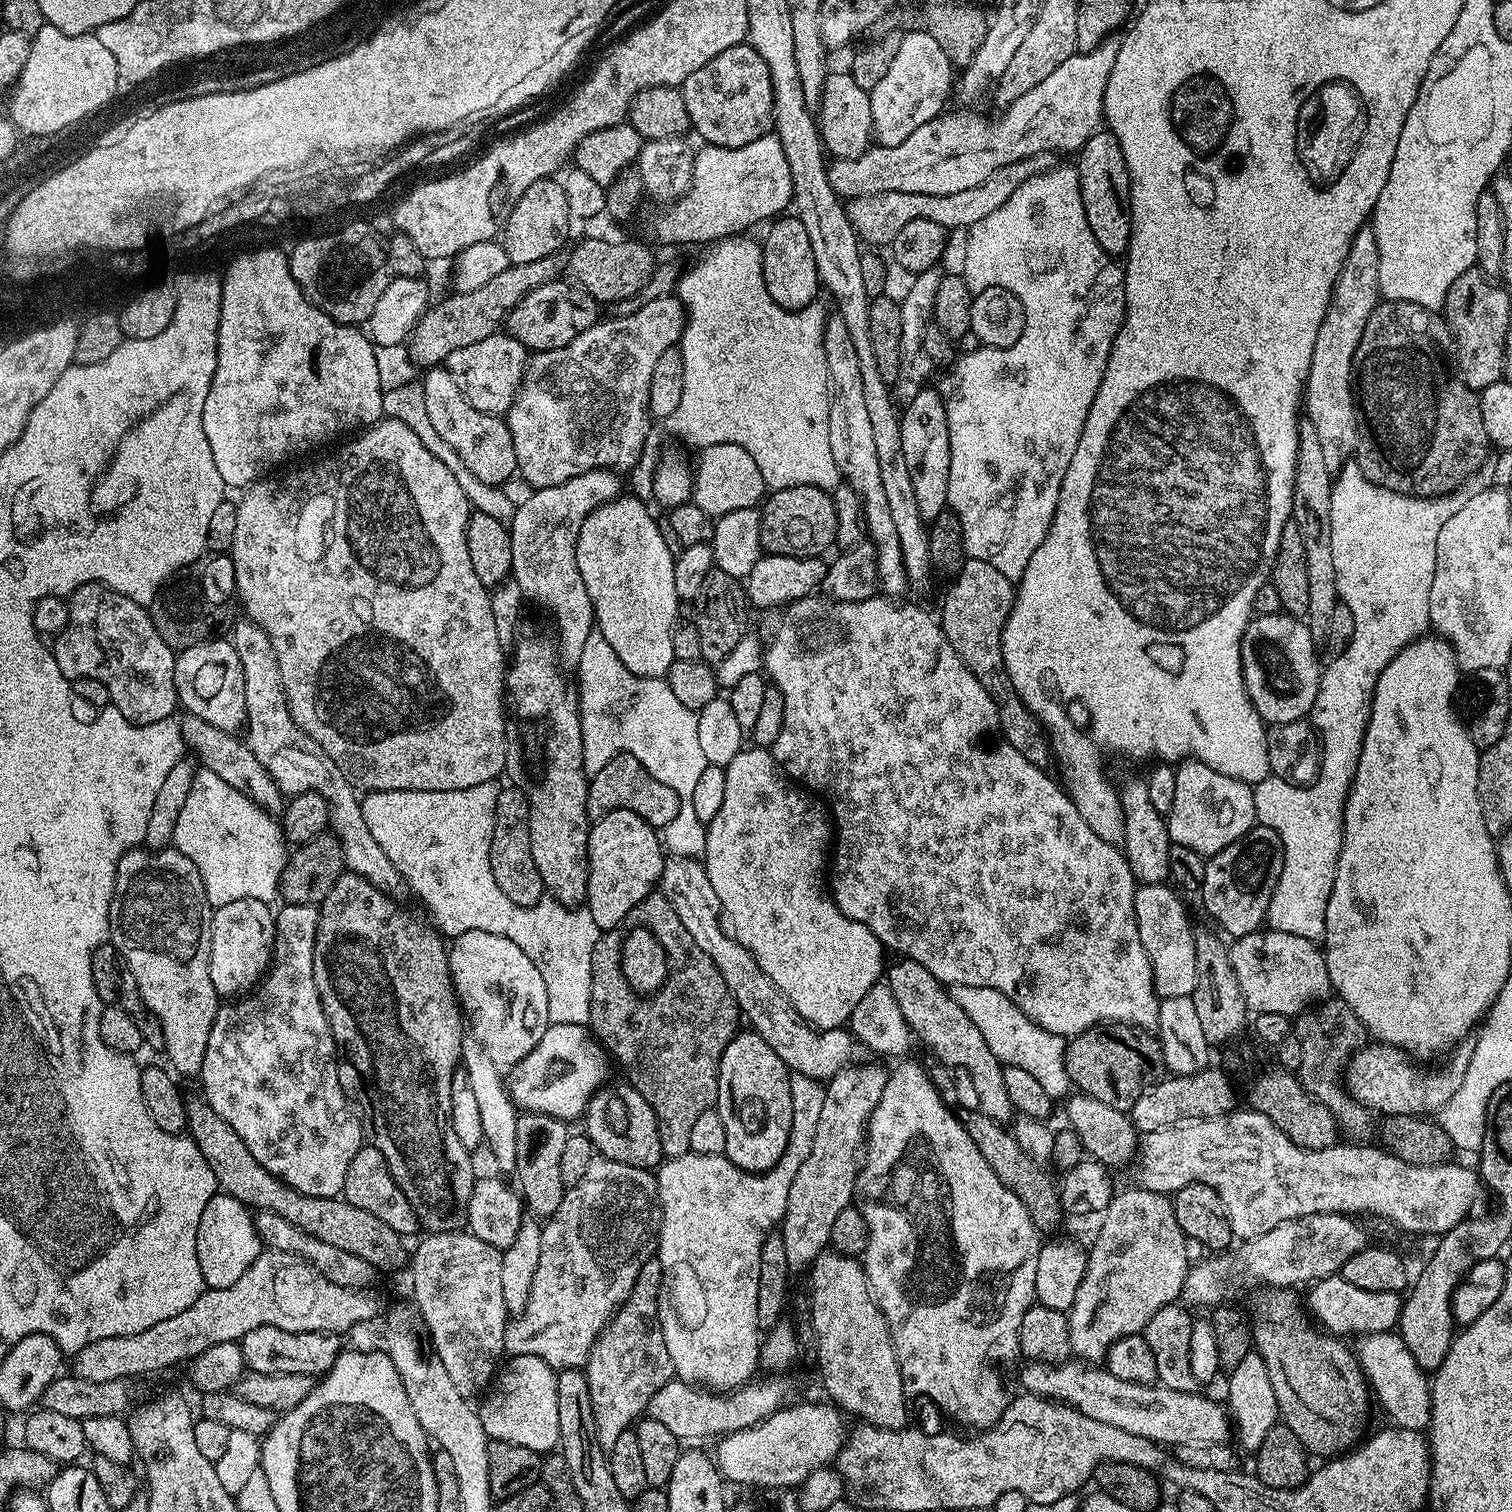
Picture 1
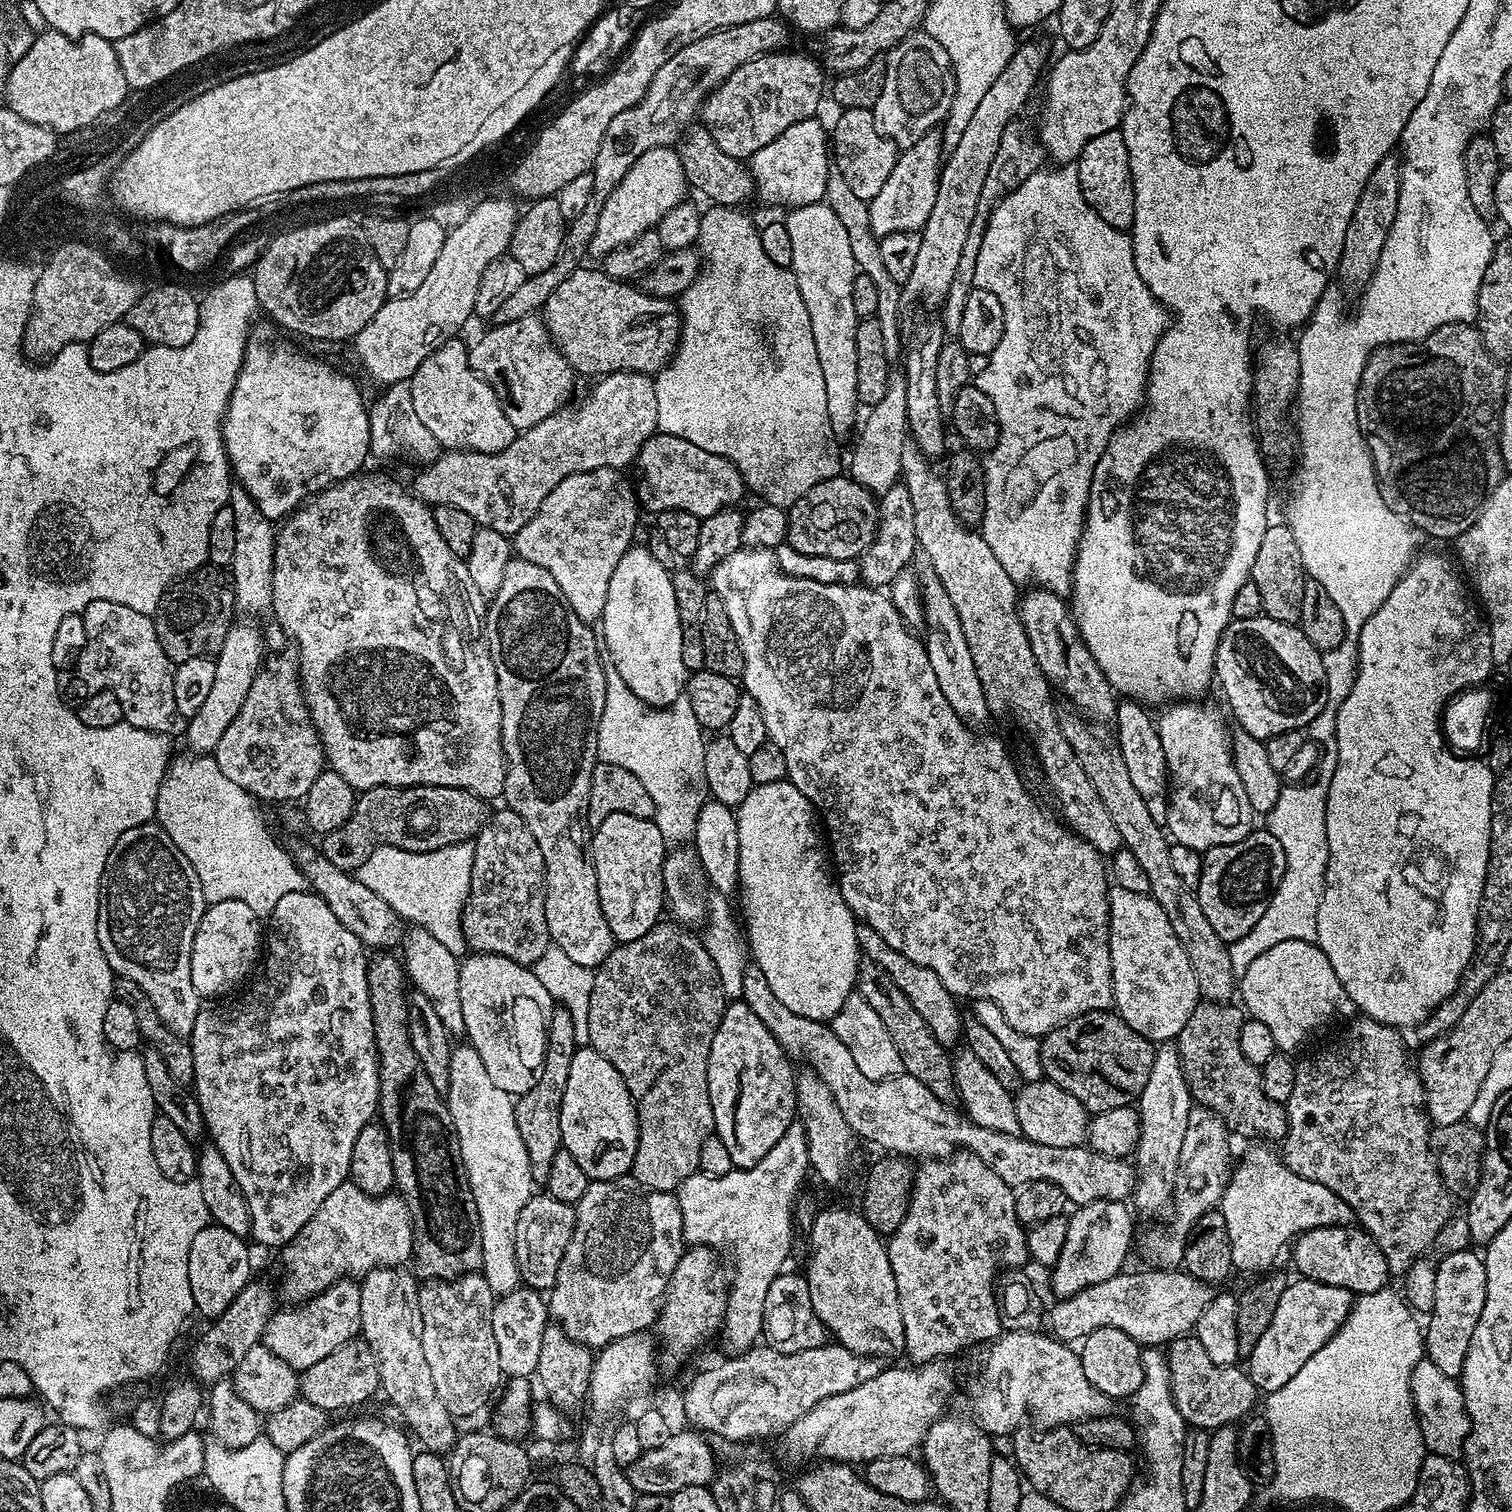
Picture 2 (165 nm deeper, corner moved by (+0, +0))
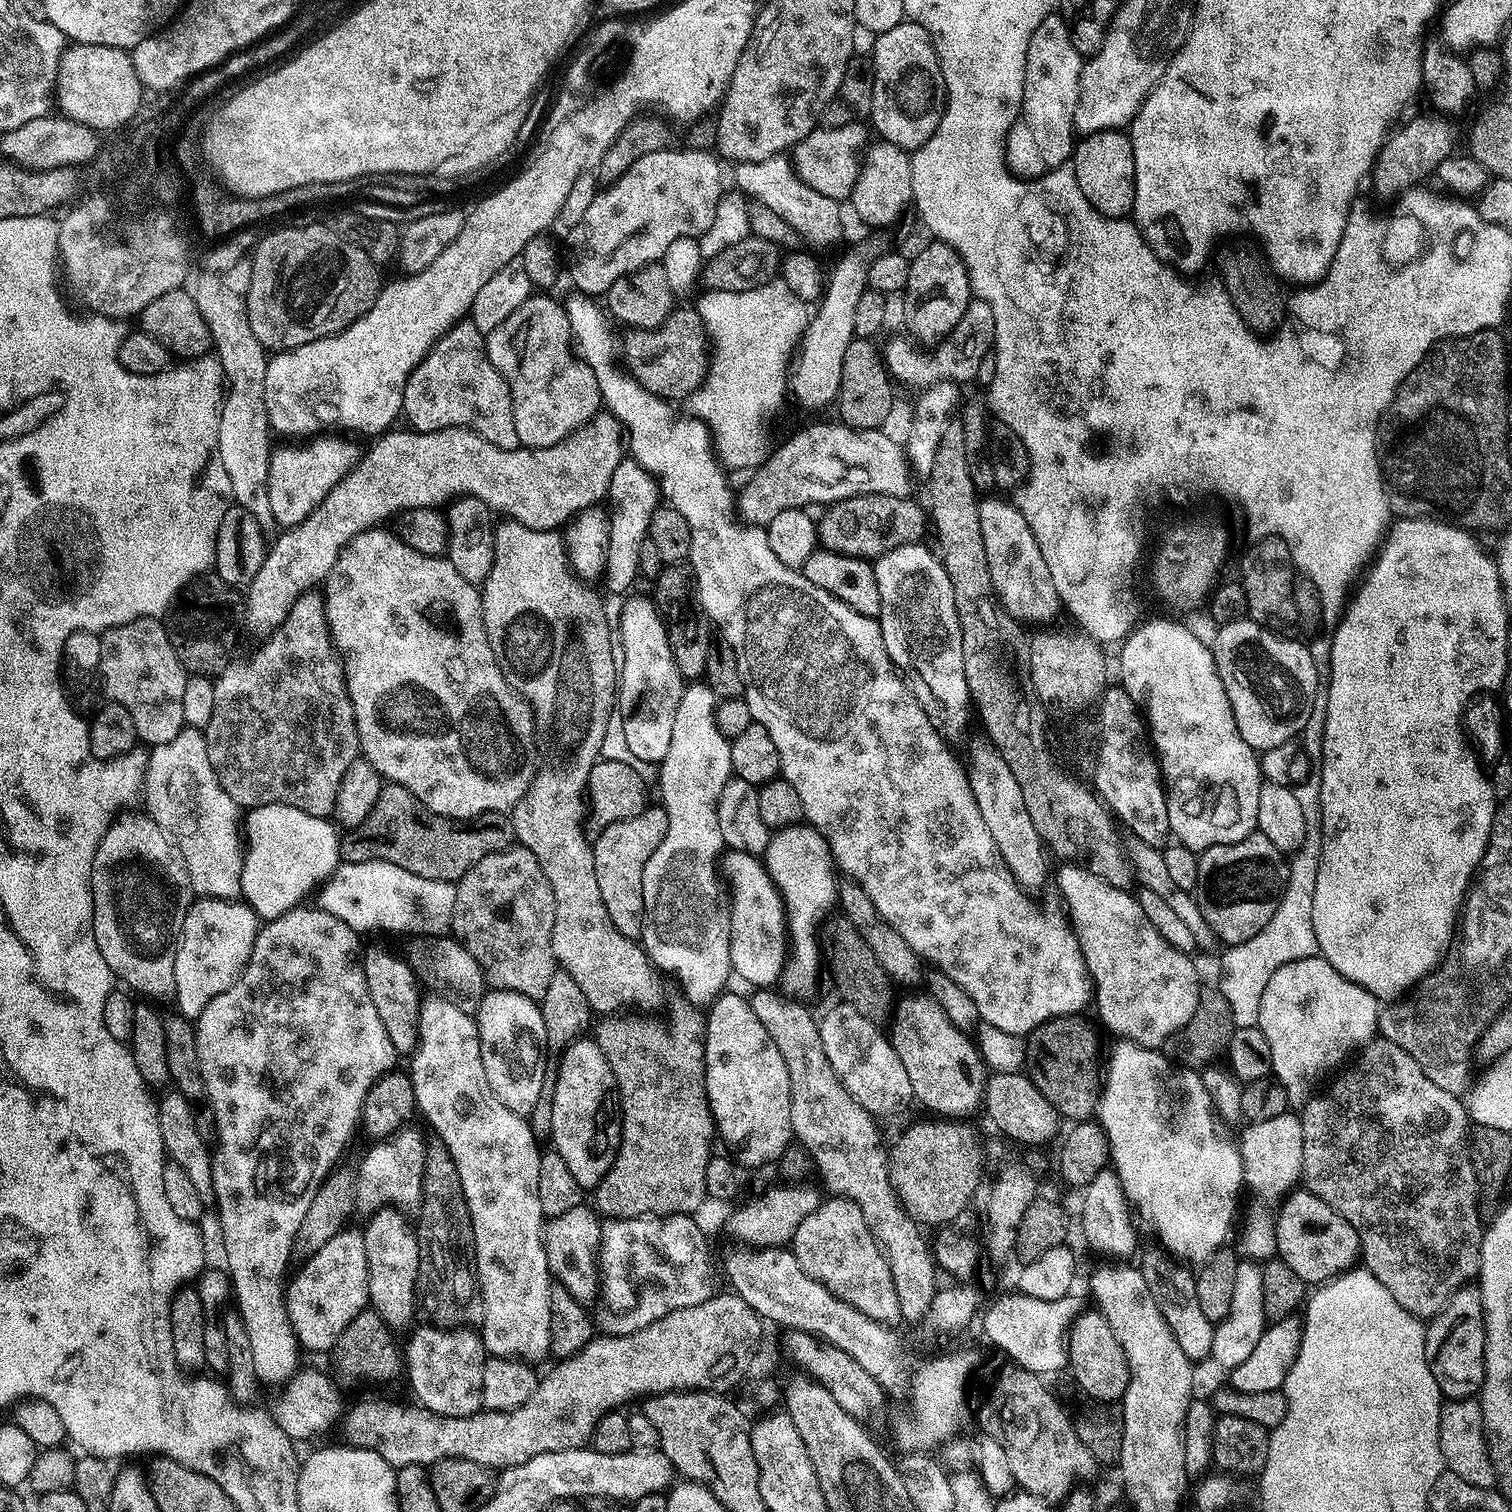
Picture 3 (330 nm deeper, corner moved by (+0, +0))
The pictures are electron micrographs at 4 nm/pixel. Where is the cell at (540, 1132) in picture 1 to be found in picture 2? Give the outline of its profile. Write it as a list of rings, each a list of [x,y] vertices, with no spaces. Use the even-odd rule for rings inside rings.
[[[556,1006],[548,1012],[548,1037],[544,1051],[542,1074],[526,1094],[515,1101],[514,1122],[518,1122],[518,1134],[522,1134],[522,1146],[526,1146],[526,1158],[530,1158],[532,1179],[536,1182],[547,1181],[550,1162],[561,1148],[562,1138],[562,1094],[566,1094],[566,1078],[570,1075],[570,1062],[577,1050],[574,1038],[574,1022],[570,1010]]]

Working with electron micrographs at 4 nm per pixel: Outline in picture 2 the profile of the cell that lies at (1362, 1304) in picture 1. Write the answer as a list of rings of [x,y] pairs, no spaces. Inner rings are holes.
[[[1293,1279],[1274,1309],[1270,1326],[1266,1326],[1262,1338],[1254,1342],[1254,1350],[1246,1357],[1246,1371],[1252,1385],[1264,1394],[1286,1386],[1286,1382],[1290,1382],[1290,1378],[1294,1378],[1294,1374],[1298,1374],[1298,1370],[1302,1370],[1302,1366],[1306,1366],[1306,1362],[1310,1362],[1310,1358],[1318,1354],[1318,1350],[1322,1350],[1328,1339],[1344,1325],[1353,1303],[1353,1293],[1342,1286]]]

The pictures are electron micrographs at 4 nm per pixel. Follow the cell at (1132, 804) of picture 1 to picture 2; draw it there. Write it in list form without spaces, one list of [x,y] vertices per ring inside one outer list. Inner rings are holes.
[[[1039,586],[1019,597],[1020,621],[1026,630],[1026,638],[1030,638],[1030,650],[1034,650],[1034,658],[1057,693],[1064,692],[1087,719],[1101,725],[1112,726],[1116,722],[1118,696],[1112,683],[1106,678],[1104,671],[1094,660],[1094,654],[1080,637],[1080,631],[1073,618],[1065,597],[1057,596],[1048,588]]]

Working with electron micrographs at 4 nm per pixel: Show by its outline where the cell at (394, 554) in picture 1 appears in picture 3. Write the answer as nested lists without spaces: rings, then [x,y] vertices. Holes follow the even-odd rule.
[[[384,526],[370,528],[349,541],[336,557],[332,572],[322,585],[328,634],[332,637],[332,646],[343,665],[348,697],[354,706],[354,722],[360,739],[360,756],[368,760],[370,766],[374,766],[374,770],[381,778],[394,784],[402,784],[406,790],[410,790],[410,794],[418,797],[431,812],[439,816],[471,822],[483,812],[507,813],[516,807],[517,802],[526,794],[530,782],[536,777],[538,741],[532,706],[508,685],[494,658],[494,650],[490,650],[480,601],[481,589],[466,582],[466,578],[462,578],[462,574],[458,574],[458,570],[454,570],[452,563],[444,556],[422,554],[401,540],[395,531],[387,532],[386,529]]]

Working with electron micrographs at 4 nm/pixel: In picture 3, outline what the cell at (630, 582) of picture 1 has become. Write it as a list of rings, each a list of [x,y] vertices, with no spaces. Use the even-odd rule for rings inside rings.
[[[631,596],[627,597],[629,600],[620,612],[620,628],[618,624],[618,644],[622,649],[622,667],[618,672],[618,712],[624,715],[622,735],[629,753],[633,757],[636,755],[637,761],[659,762],[666,758],[666,750],[670,750],[674,714],[686,681],[676,665],[670,628],[660,617],[661,609],[651,599]]]

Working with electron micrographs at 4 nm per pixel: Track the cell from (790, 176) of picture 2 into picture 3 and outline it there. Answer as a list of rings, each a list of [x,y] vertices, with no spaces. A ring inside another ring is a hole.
[[[863,123],[817,126],[806,138],[802,138],[800,144],[791,149],[790,159],[806,186],[818,190],[818,194],[826,194],[826,198],[841,202],[851,197],[854,182],[860,173],[862,149],[865,147],[864,128],[860,124]]]

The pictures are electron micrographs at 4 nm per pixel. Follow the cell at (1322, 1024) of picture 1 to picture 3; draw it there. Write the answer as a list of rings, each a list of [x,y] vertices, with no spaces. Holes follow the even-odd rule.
[[[1373,1038],[1359,1049],[1355,1059],[1340,1074],[1341,1076],[1321,1096],[1313,1095],[1303,1105],[1304,1112],[1299,1113],[1304,1143],[1300,1162],[1303,1187],[1318,1198],[1322,1198],[1322,1202],[1329,1204],[1335,1212],[1342,1214],[1342,1218],[1346,1218],[1346,1222],[1350,1222],[1350,1226],[1354,1226],[1360,1239],[1360,1260],[1363,1267],[1367,1268],[1370,1274],[1374,1274],[1374,1278],[1378,1278],[1378,1282],[1382,1282],[1382,1286],[1386,1286],[1390,1294],[1394,1294],[1394,1302],[1398,1302],[1402,1310],[1417,1318],[1437,1316],[1458,1289],[1475,1281],[1480,1274],[1480,1247],[1485,1225],[1480,1224],[1480,1212],[1476,1209],[1478,1177],[1476,1165],[1472,1163],[1469,1145],[1466,1143],[1470,1121],[1465,1101],[1457,1093],[1442,1090],[1442,1086],[1430,1082],[1430,1078],[1422,1074],[1422,1066],[1418,1066],[1418,1062],[1414,1062],[1414,1058],[1410,1058],[1410,1054],[1402,1050],[1402,1046],[1394,1046],[1394,1042],[1383,1038]]]

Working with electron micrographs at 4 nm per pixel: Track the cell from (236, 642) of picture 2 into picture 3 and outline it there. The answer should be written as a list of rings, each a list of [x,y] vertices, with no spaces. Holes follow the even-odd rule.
[[[607,410],[597,412],[587,424],[570,433],[562,442],[545,448],[521,446],[515,450],[502,450],[469,428],[443,428],[437,432],[396,431],[385,431],[375,441],[377,444],[361,455],[355,466],[338,482],[338,486],[334,486],[334,490],[322,498],[319,506],[302,523],[283,529],[273,544],[271,541],[264,553],[262,570],[254,574],[254,582],[250,582],[246,589],[244,611],[247,627],[271,634],[283,622],[286,614],[290,614],[294,602],[298,602],[302,593],[323,585],[332,572],[336,557],[349,541],[360,532],[388,522],[384,520],[392,515],[393,519],[410,508],[435,508],[461,496],[473,496],[486,502],[493,513],[500,515],[501,512],[501,517],[517,520],[522,526],[530,526],[534,530],[550,532],[567,525],[584,508],[597,505],[600,499],[603,501],[608,495],[610,478],[614,478],[614,470],[618,470],[618,462],[626,456],[625,429],[620,420]]]

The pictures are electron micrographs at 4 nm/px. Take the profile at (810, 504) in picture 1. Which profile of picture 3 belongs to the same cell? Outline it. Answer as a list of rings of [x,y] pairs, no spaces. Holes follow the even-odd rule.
[[[862,495],[831,505],[817,525],[819,545],[834,553],[874,560],[900,544],[919,543],[928,525],[928,514],[910,496]],[[890,524],[890,531],[887,530]]]

